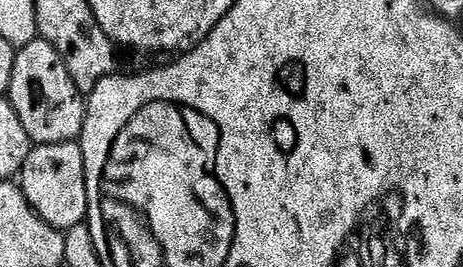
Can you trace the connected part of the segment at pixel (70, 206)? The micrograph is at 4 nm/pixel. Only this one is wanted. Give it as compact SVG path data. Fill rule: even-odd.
M78 141L34 145L20 174L20 188L35 213L46 224L65 231L83 224L88 207L84 155Z

